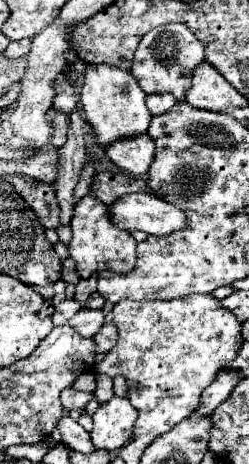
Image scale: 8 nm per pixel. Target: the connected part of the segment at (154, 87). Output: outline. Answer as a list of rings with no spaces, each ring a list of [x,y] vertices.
[[[163,24],[163,26],[157,26],[157,28],[149,30],[141,38],[141,42],[137,46],[137,52],[135,52],[135,58],[133,58],[131,72],[137,78],[137,82],[139,82],[139,86],[143,88],[145,94],[173,94],[177,102],[185,102],[185,94],[191,88],[193,70],[201,62],[205,62],[205,44],[201,44],[185,24]]]

